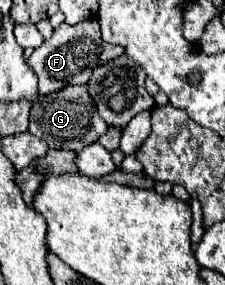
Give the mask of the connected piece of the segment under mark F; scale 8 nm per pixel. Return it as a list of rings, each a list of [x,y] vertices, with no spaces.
[[[88,19],[88,21],[82,21],[78,25],[62,23],[58,29],[54,29],[52,37],[46,39],[28,57],[28,65],[38,75],[40,95],[48,95],[48,93],[60,91],[62,87],[68,87],[68,85],[86,85],[90,81],[90,75],[92,75],[94,67],[100,67],[102,63],[108,63],[110,59],[116,59],[122,53],[124,53],[122,47],[102,41],[98,21]]]

